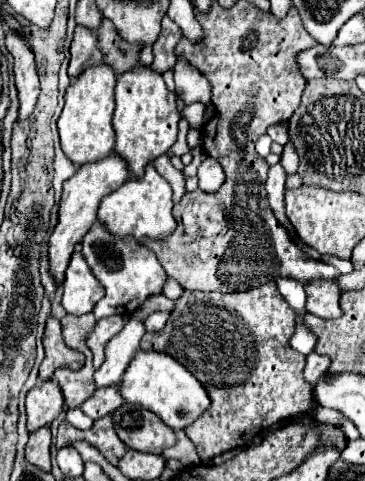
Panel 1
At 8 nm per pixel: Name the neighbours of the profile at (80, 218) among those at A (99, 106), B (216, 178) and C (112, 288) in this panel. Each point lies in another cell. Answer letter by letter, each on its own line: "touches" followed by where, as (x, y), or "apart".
A: touches (94, 160)
B: apart
C: touches (87, 231)

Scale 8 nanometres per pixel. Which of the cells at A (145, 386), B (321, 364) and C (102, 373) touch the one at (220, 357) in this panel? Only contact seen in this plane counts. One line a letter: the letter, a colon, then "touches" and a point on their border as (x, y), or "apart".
A: touches (189, 373)
B: touches (302, 373)
C: touches (140, 339)

